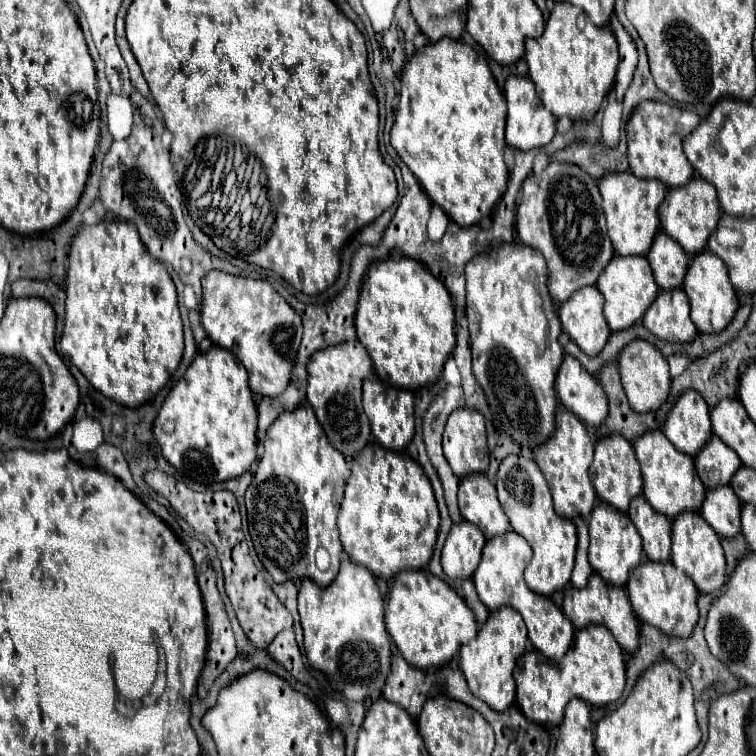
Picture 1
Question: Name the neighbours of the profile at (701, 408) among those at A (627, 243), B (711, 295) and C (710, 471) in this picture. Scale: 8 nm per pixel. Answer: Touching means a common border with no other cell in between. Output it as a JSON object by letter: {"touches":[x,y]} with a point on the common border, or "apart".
{"A":"apart","B":"apart","C":{"touches":[703,445]}}

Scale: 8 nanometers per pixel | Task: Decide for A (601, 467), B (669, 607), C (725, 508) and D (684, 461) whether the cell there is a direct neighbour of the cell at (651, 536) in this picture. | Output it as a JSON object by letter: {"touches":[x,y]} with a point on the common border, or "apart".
{"A":{"touches":[630,501]},"B":{"touches":[659,561]},"C":"apart","D":{"touches":[654,508]}}

